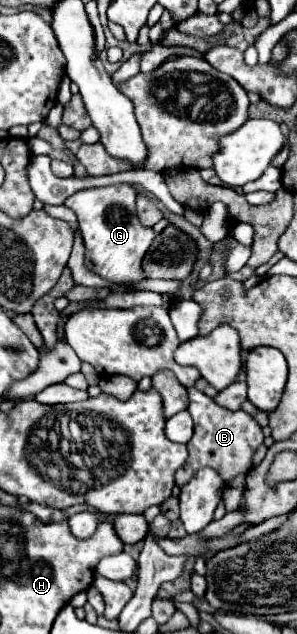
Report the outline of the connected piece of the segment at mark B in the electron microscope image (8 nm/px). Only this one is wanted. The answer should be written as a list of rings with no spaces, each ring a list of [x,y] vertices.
[[[189,388],[187,412],[191,414],[191,418],[195,422],[195,434],[187,444],[189,458],[187,458],[185,466],[179,468],[175,474],[177,486],[187,484],[193,478],[193,474],[197,474],[197,470],[201,470],[201,468],[217,470],[217,474],[221,476],[223,482],[231,482],[233,478],[247,474],[253,468],[253,454],[263,444],[263,438],[265,438],[263,430],[255,422],[255,418],[251,418],[243,410],[235,412],[235,410],[225,410],[223,406],[217,406],[217,402],[213,398],[199,392],[197,388]]]

